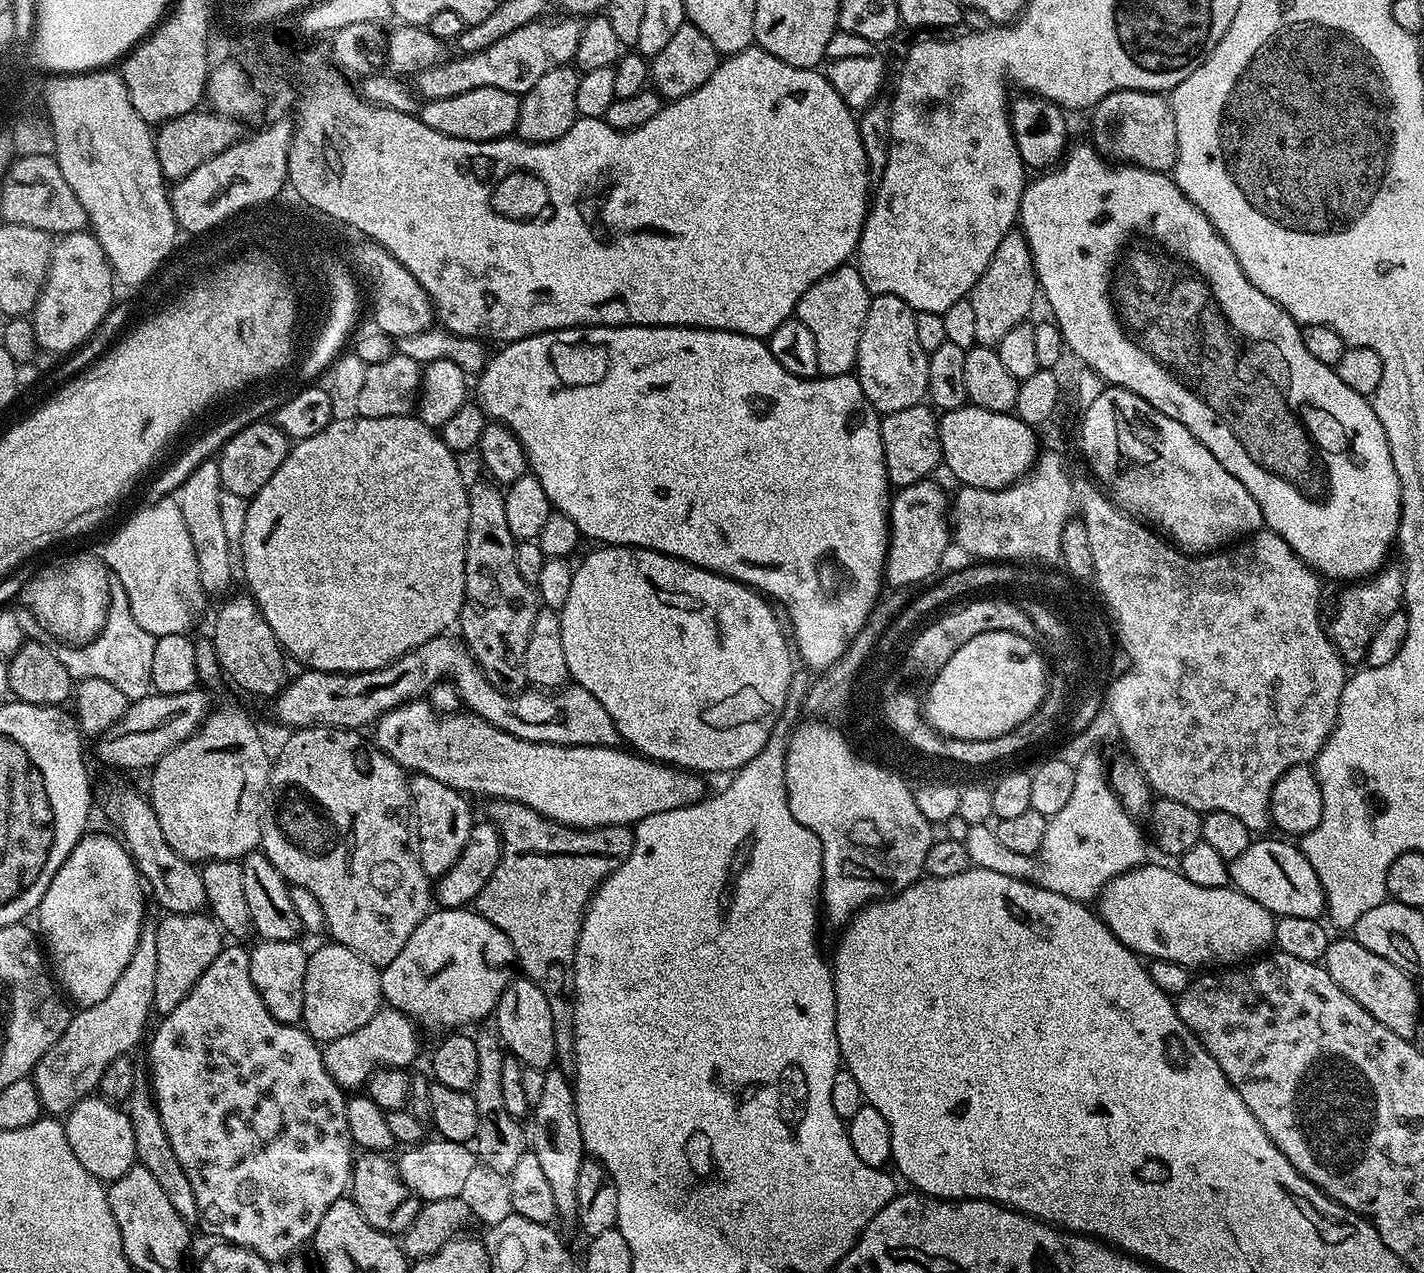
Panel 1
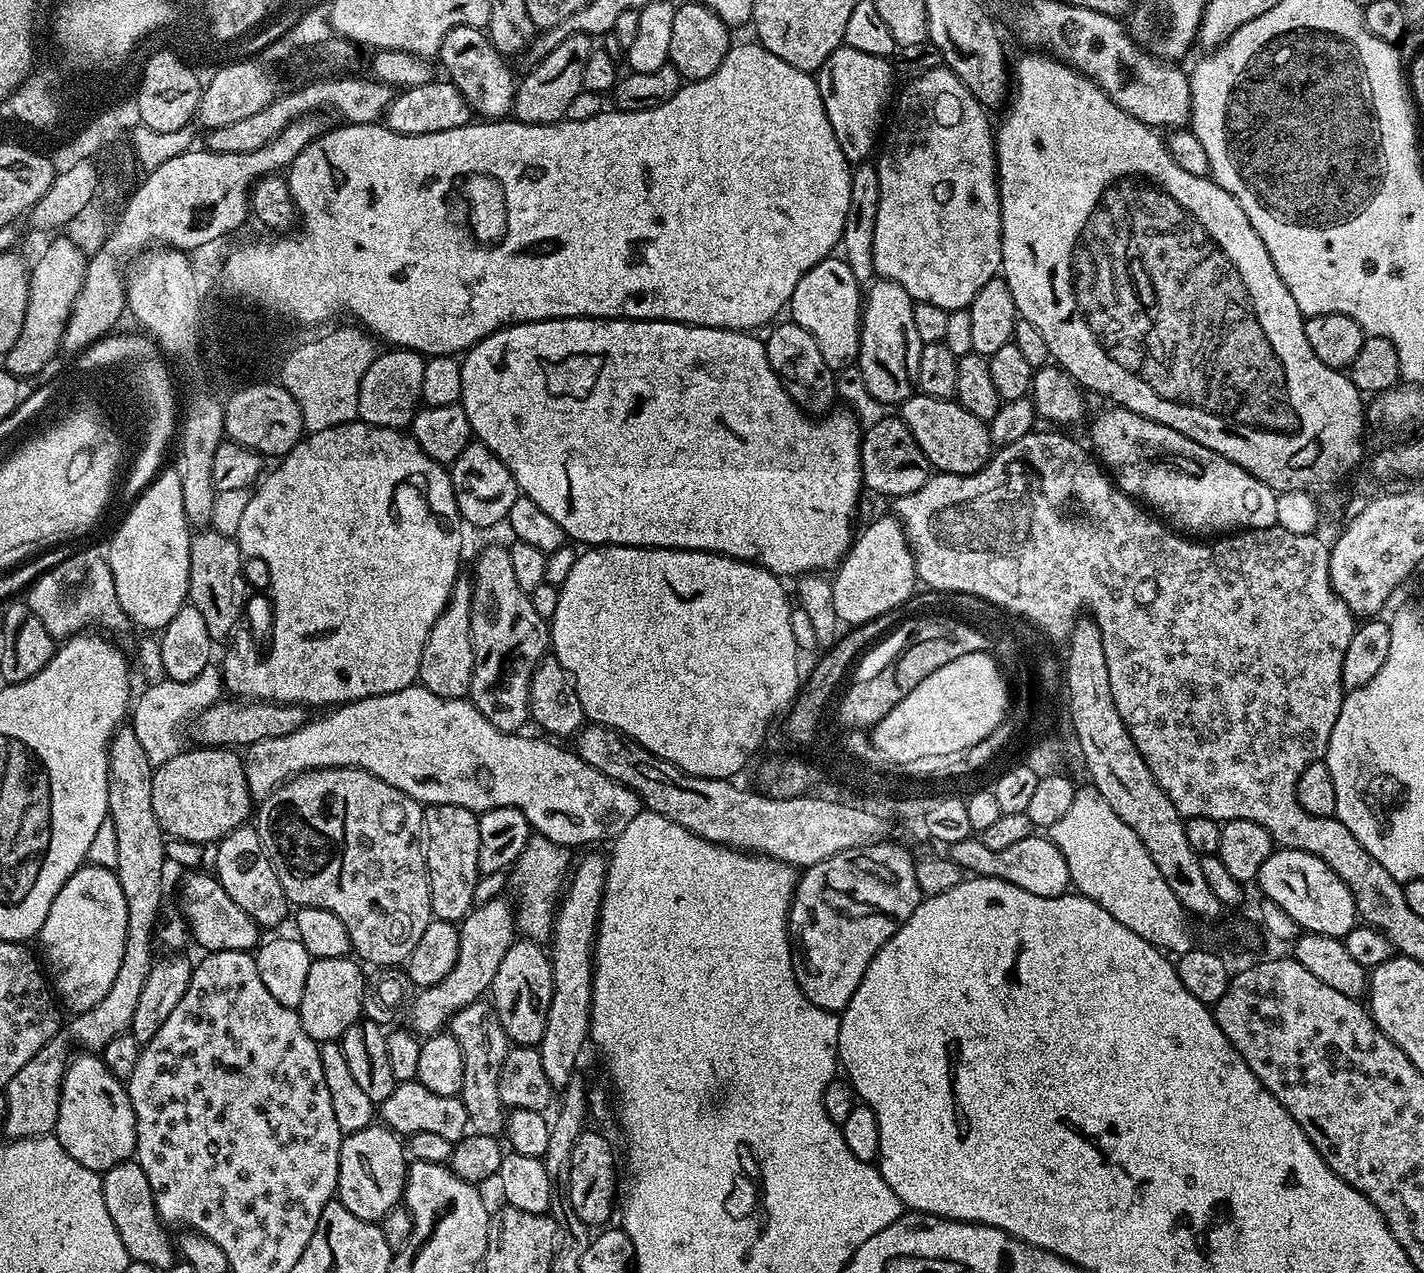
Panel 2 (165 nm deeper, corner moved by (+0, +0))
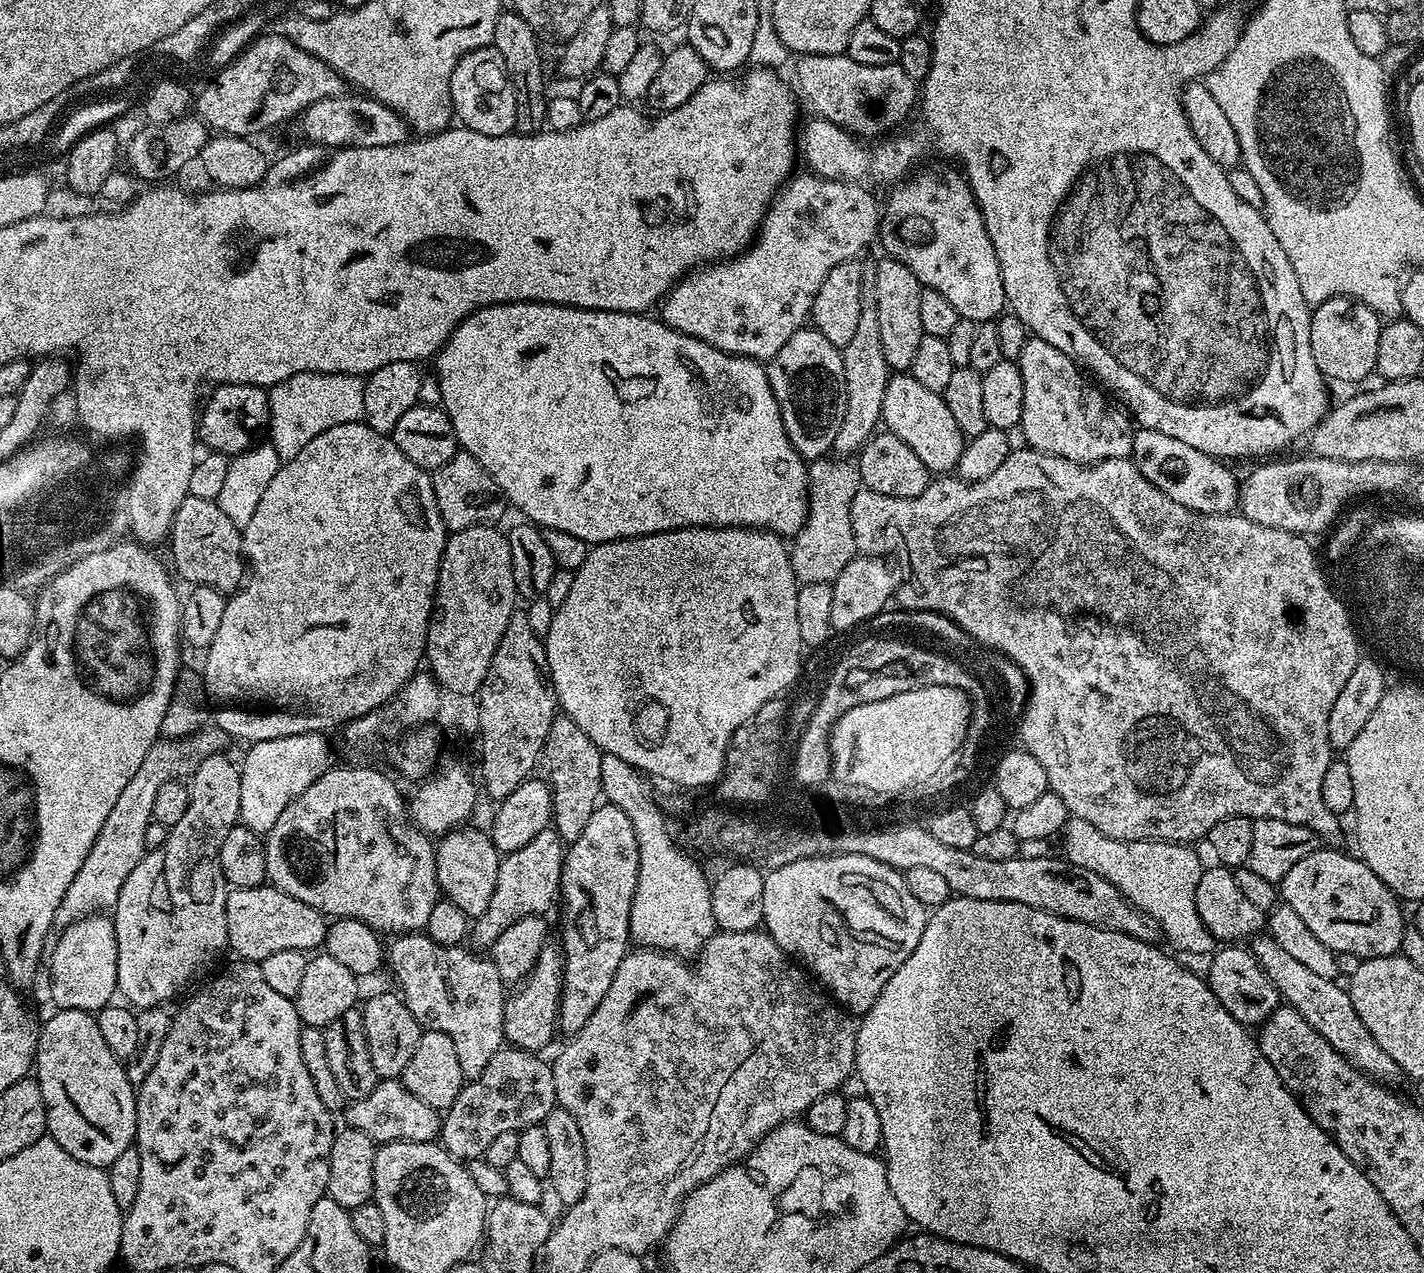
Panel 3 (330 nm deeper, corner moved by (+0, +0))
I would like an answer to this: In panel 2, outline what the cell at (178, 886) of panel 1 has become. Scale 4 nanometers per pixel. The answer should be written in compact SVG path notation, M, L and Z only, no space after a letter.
M192 870L187 873L188 884L180 888L180 904L192 922L192 936L204 947L205 953L221 952L222 950L238 950L246 952L255 949L262 940L262 929L259 924L226 894L215 875L204 870Z

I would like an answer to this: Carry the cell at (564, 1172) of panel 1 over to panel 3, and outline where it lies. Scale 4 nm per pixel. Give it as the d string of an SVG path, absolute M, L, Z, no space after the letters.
M607 802L601 803L590 814L590 822L582 829L582 834L572 844L567 845L564 853L564 865L558 900L564 903L560 912L559 951L564 958L564 977L560 991L560 1019L558 1028L561 1033L575 1034L590 1022L590 1014L598 1010L618 966L622 966L625 956L630 951L630 906L634 902L634 890L638 886L638 838L634 838L634 825L626 818L623 810Z

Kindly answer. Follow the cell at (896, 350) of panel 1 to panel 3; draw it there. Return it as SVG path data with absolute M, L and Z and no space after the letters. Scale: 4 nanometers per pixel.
M883 259L875 261L874 274L874 294L878 298L878 327L882 330L882 354L886 354L886 362L893 373L904 374L911 369L918 342L922 342L925 336L920 308L922 285L903 260Z

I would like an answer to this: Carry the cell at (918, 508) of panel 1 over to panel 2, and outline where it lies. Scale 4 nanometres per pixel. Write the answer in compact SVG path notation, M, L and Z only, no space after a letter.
M895 515L880 516L864 528L864 533L853 539L852 546L840 561L831 577L834 610L845 625L864 624L879 616L892 614L899 604L904 604L918 588L916 567L904 526Z

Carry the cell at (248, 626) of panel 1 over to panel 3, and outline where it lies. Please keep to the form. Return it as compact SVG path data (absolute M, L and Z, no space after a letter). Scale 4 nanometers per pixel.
M186 497L182 502L182 506L178 506L178 510L174 514L174 522L172 529L168 531L167 547L172 547L172 564L176 567L175 575L188 583L188 586L201 584L202 586L210 586L214 590L225 594L232 594L243 585L246 579L246 557L244 555L244 537L242 529L234 526L234 522L230 522L230 518L226 518L226 514L222 514L219 503L215 500L207 500L206 498Z

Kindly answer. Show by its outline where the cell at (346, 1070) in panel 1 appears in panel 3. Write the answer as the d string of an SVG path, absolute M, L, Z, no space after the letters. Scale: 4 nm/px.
M549 828L521 849L507 853L501 859L493 897L490 898L490 903L482 915L473 919L470 924L470 940L477 949L491 949L492 944L498 942L498 934L502 934L506 926L514 926L518 918L530 918L548 913L559 895L565 851L560 836L555 829Z

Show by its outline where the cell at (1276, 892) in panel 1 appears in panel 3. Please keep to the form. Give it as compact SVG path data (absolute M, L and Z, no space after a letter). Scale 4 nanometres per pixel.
M1321 846L1315 852L1306 854L1302 862L1296 863L1290 874L1280 881L1279 895L1283 903L1288 904L1298 913L1298 918L1310 926L1314 938L1318 942L1326 942L1331 952L1345 952L1354 954L1361 960L1378 958L1379 956L1395 956L1400 952L1400 944L1404 940L1406 931L1406 912L1403 912L1401 901L1395 891L1383 880L1380 872L1370 870L1366 862L1359 855L1347 856L1344 852L1335 852L1332 848Z

